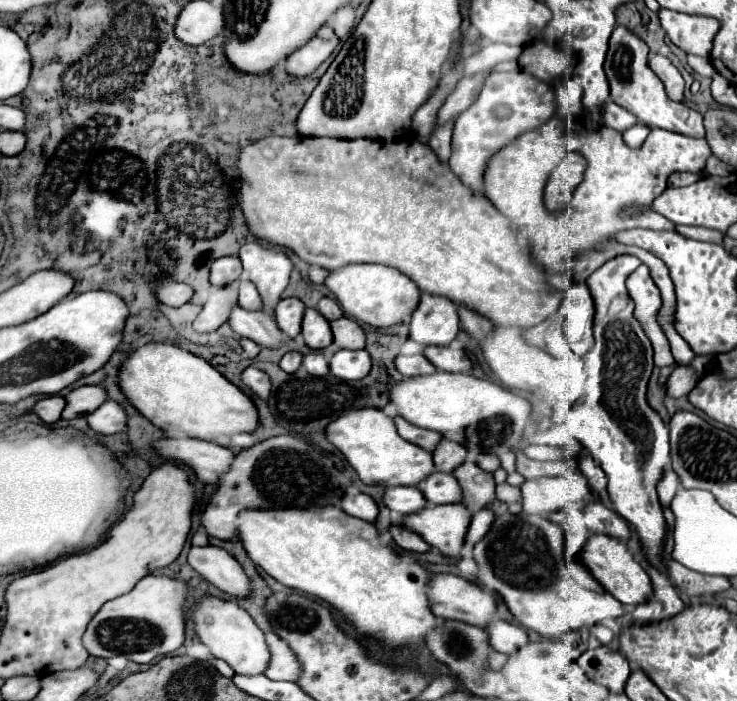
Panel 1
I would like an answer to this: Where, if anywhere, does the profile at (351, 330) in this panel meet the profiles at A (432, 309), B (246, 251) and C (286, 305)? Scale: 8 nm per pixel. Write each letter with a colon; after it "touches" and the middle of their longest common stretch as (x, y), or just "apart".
A: apart
B: apart
C: apart

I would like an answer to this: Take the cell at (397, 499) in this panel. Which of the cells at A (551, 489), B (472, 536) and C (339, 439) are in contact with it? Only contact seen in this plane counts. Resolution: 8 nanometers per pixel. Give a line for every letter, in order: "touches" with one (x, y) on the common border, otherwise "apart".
A: apart
B: apart
C: touches (399, 485)

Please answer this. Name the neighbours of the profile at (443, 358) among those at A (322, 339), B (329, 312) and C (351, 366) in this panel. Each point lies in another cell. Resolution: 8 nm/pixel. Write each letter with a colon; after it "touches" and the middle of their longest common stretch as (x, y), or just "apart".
A: apart
B: apart
C: apart

